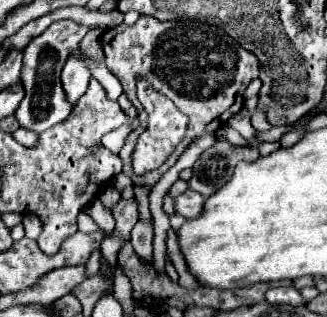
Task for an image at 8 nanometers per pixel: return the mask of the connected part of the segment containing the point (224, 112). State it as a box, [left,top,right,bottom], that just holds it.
[101,16,259,184]

